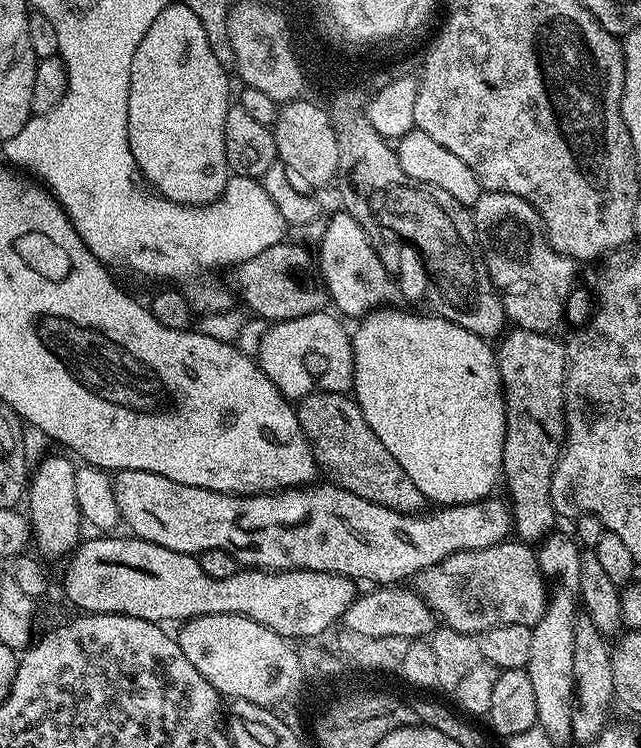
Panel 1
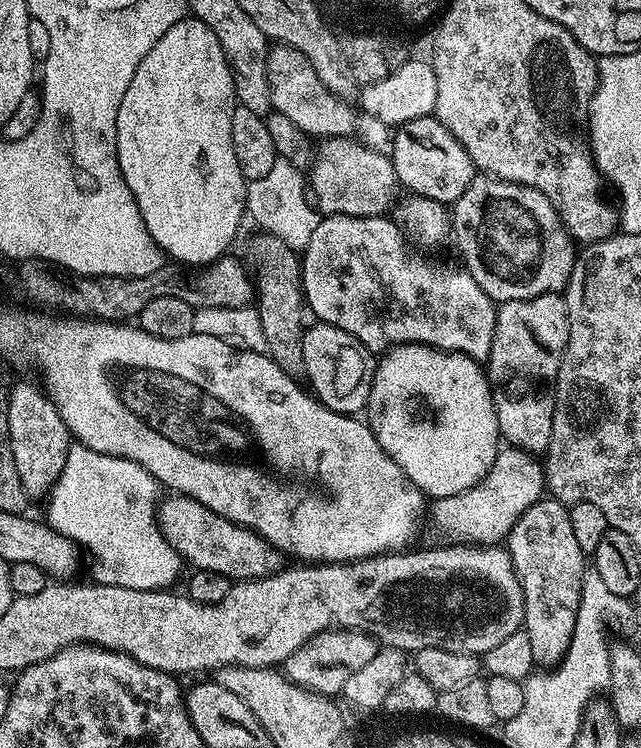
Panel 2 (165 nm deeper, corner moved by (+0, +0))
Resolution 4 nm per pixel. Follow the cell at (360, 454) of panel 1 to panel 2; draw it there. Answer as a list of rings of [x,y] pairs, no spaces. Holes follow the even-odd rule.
[[[258,234],[248,248],[247,267],[254,281],[254,307],[260,312],[263,333],[266,336],[267,355],[290,374],[290,378],[307,381],[306,354],[302,354],[302,342],[306,331],[306,301],[302,279],[302,260],[298,252],[282,238]]]

